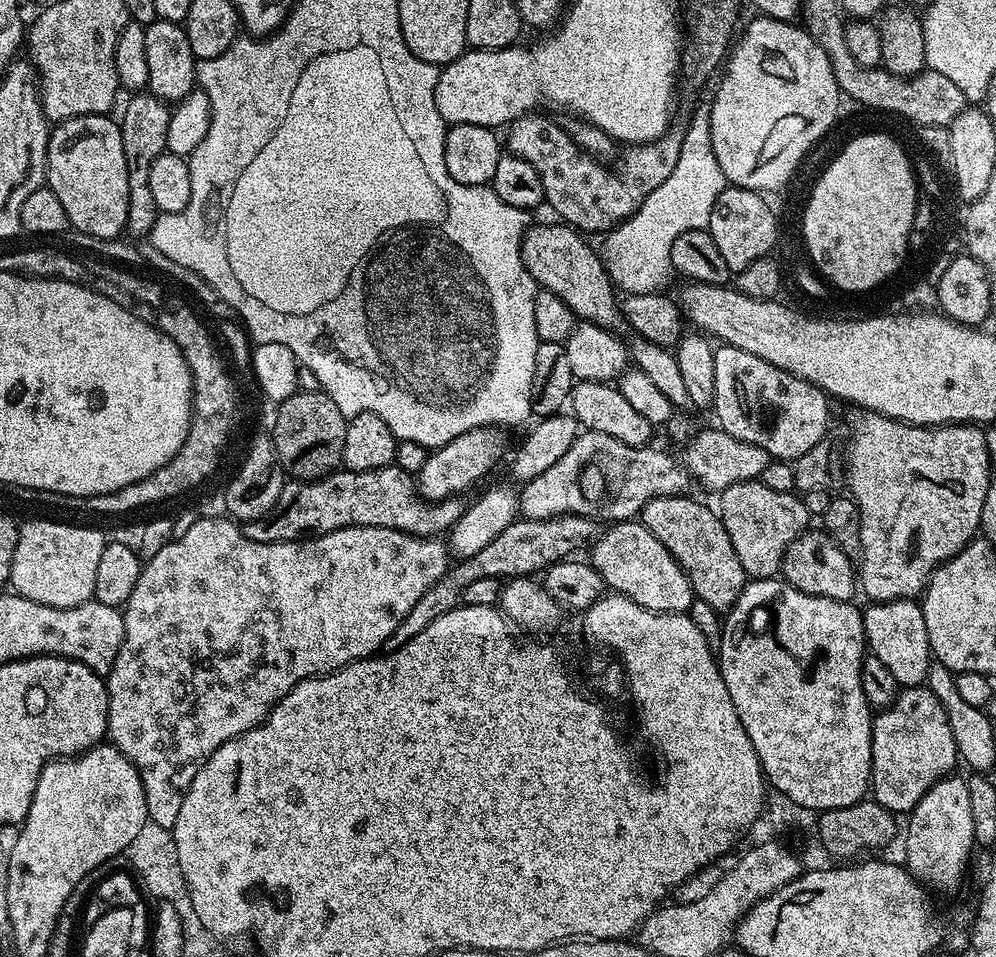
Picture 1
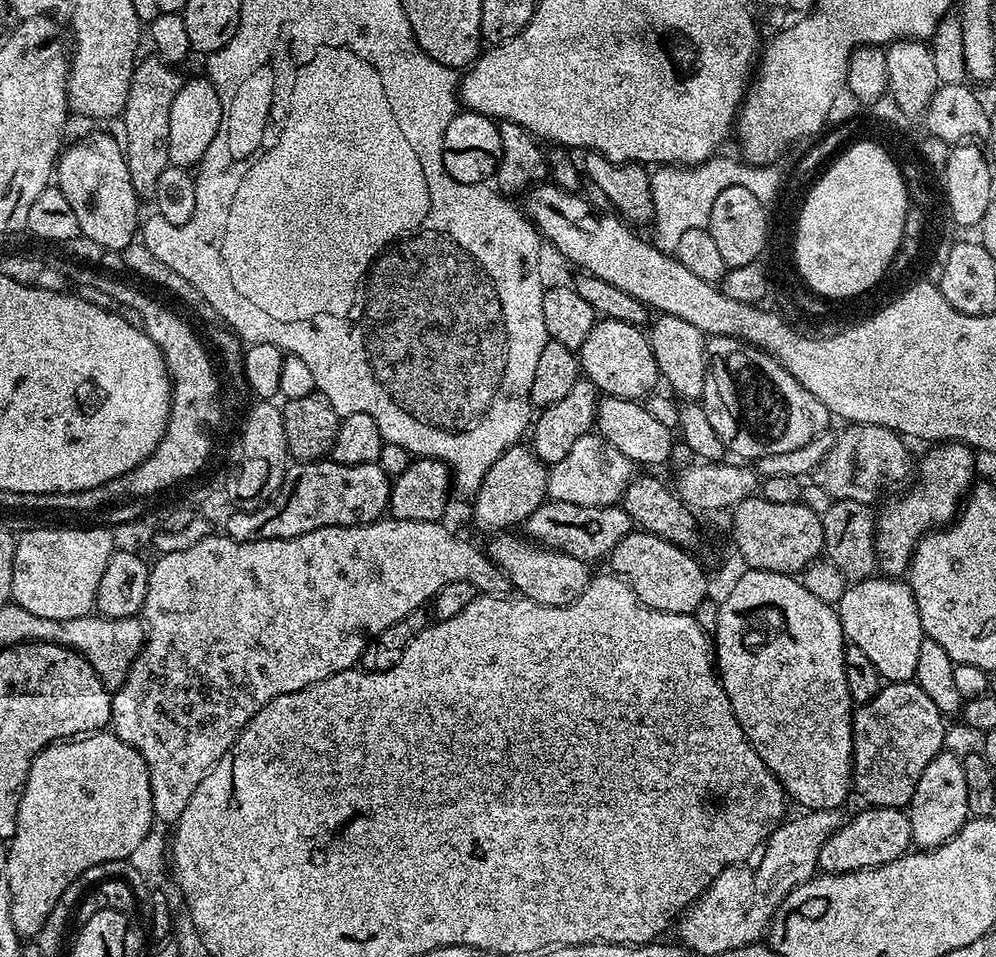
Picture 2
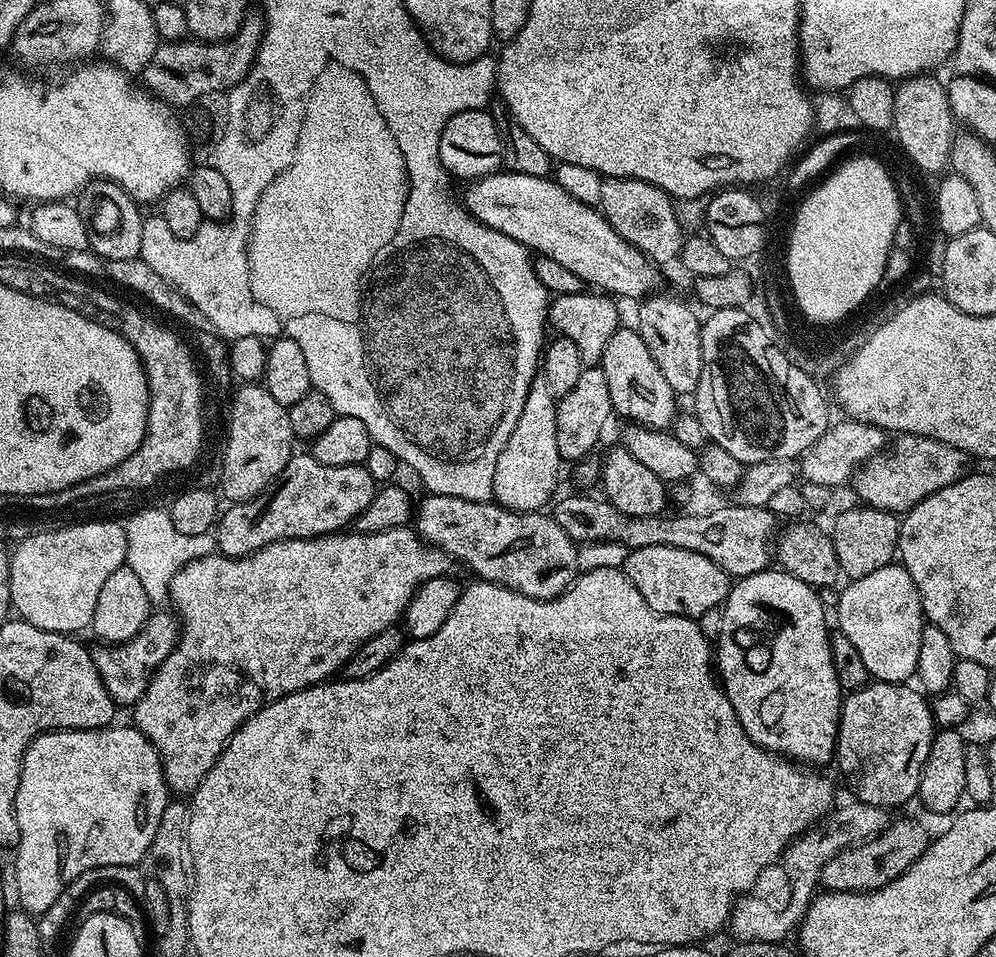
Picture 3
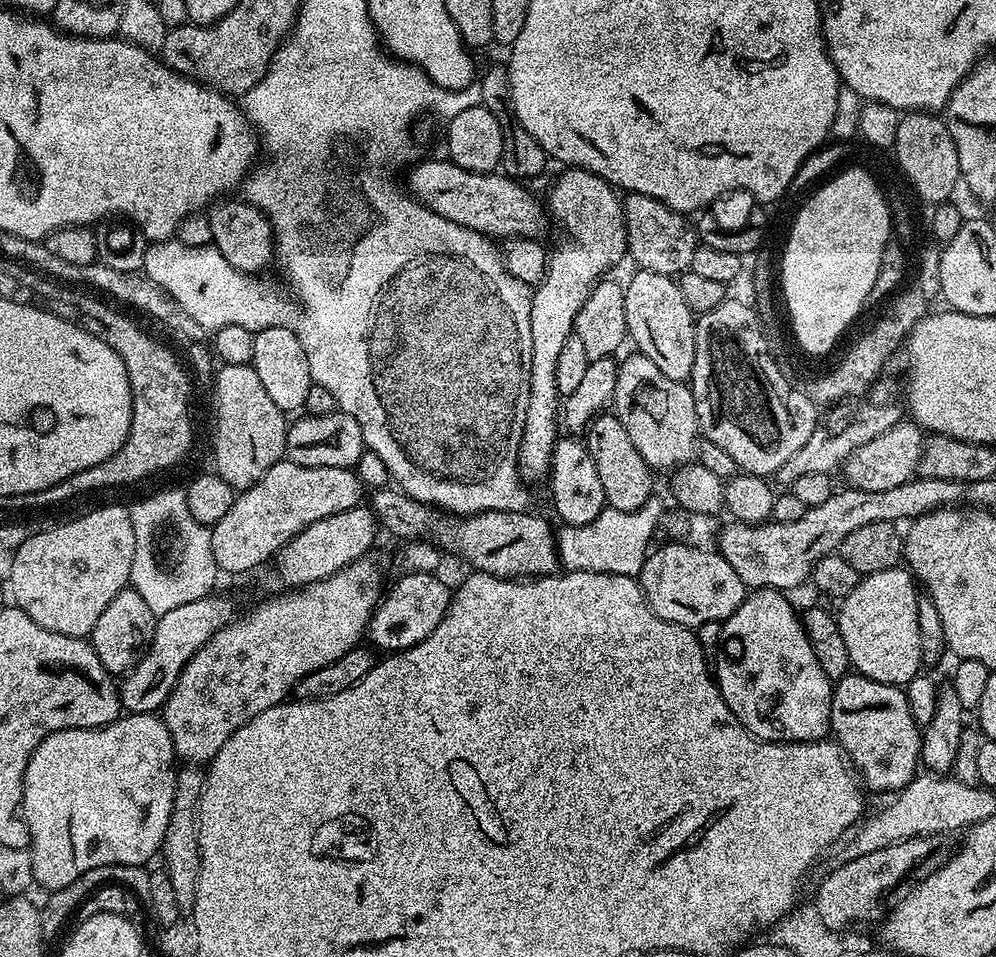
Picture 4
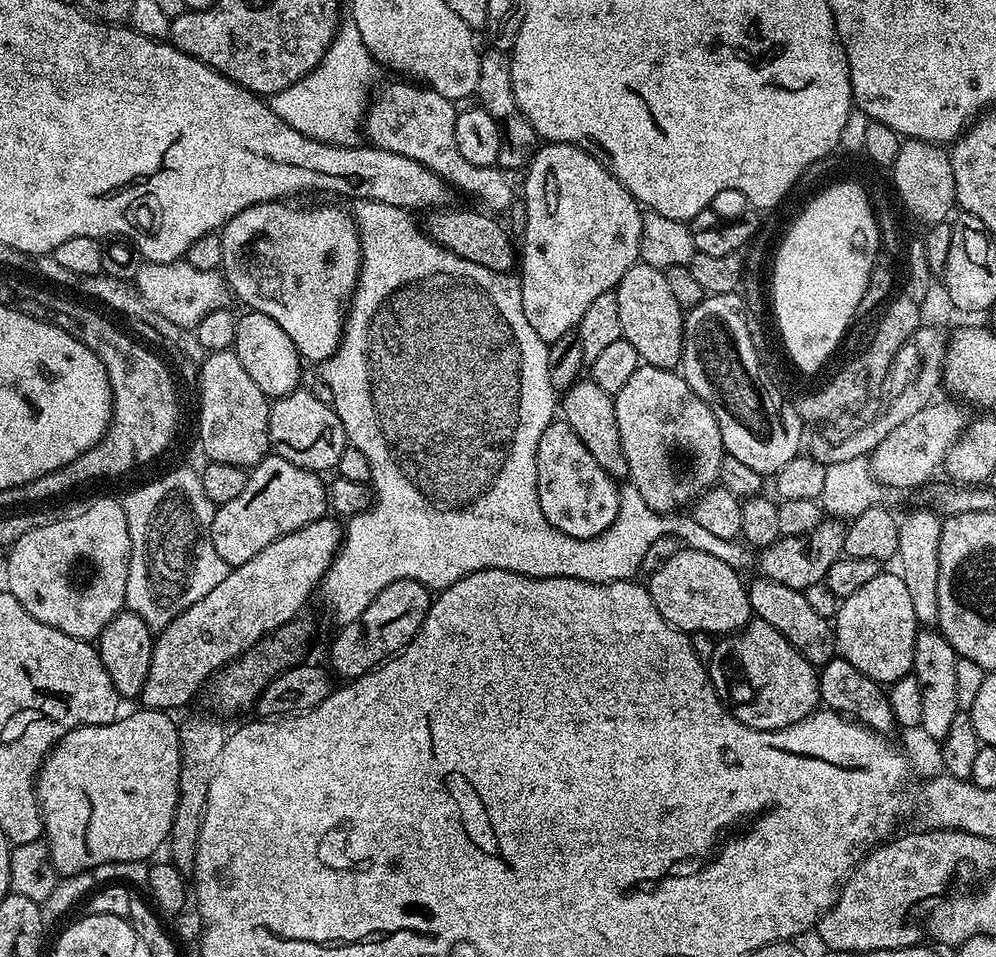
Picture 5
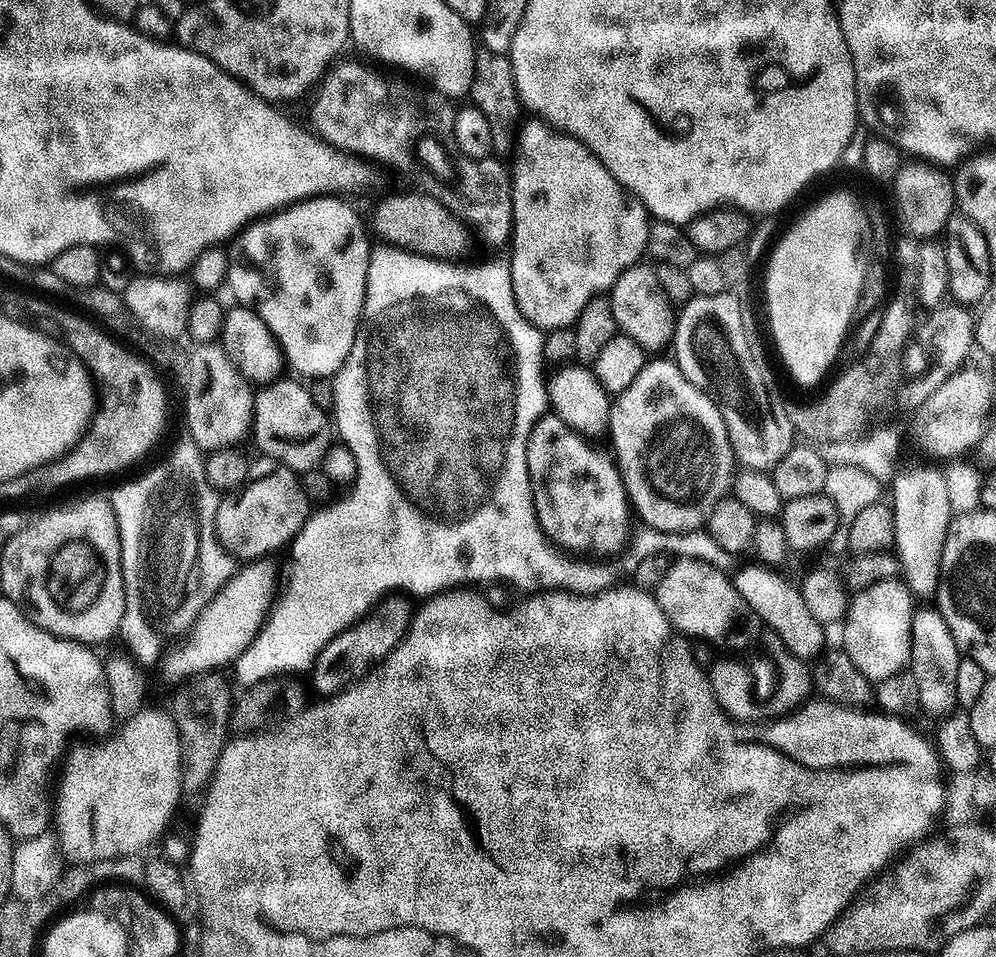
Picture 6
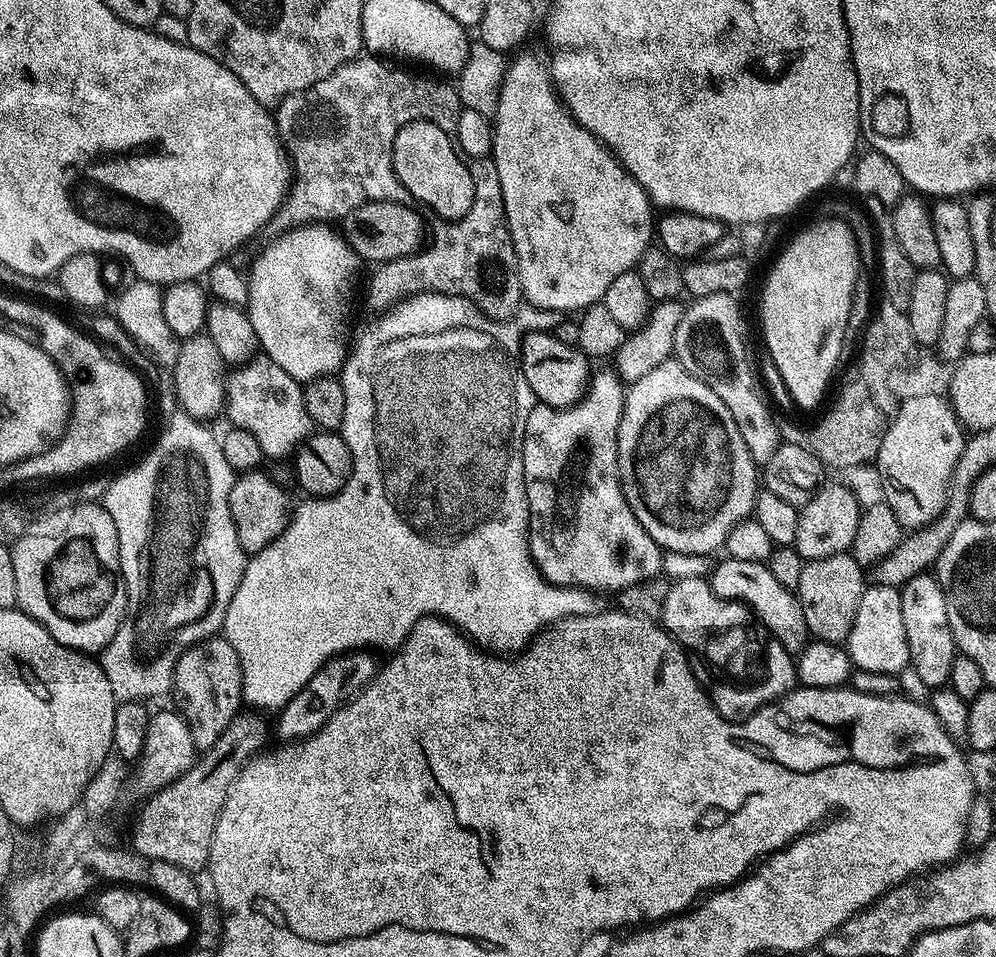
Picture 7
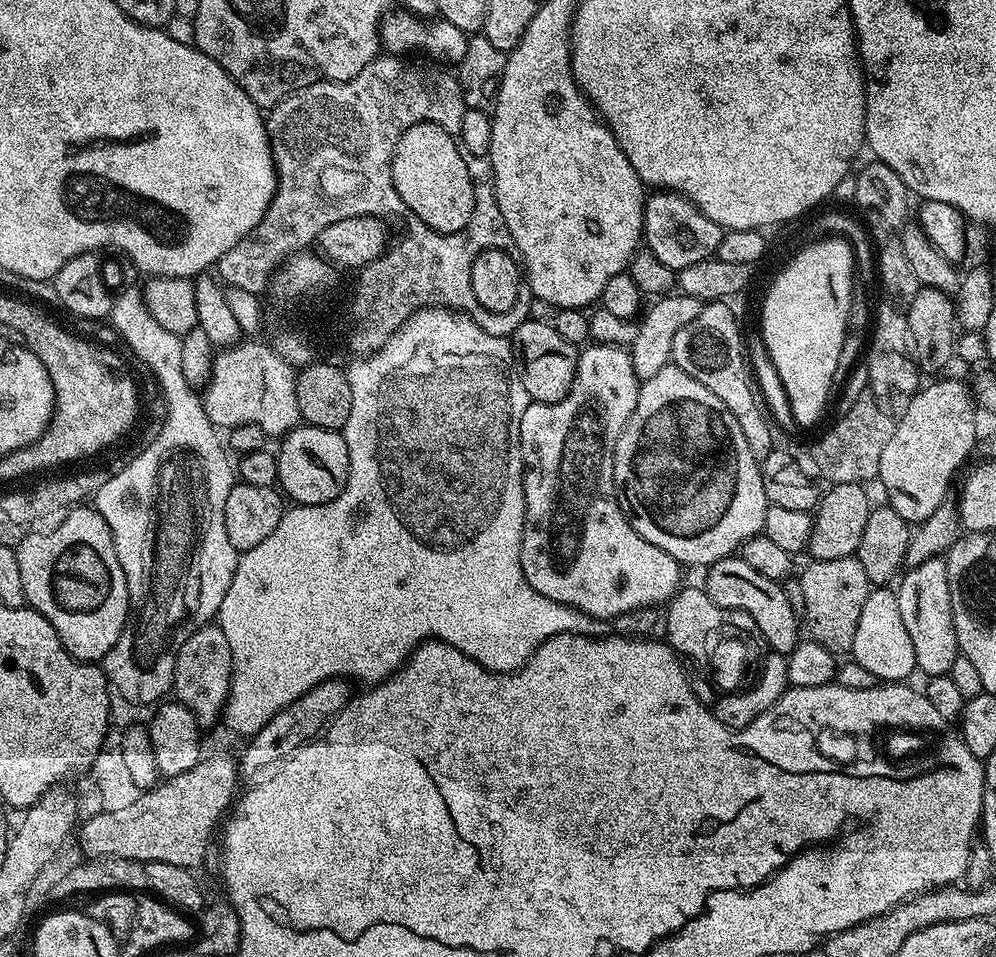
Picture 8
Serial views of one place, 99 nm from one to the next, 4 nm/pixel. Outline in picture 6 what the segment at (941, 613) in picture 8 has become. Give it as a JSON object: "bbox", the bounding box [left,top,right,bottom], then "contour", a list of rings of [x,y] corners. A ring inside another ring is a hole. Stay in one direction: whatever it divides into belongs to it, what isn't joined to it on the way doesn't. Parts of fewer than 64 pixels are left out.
{"bbox":[908,606,961,718],"contour":[[[935,606],[917,607],[912,613],[910,626],[908,668],[914,674],[914,683],[918,686],[921,709],[925,713],[928,711],[932,718],[939,718],[957,707],[954,689],[961,658],[960,648],[954,642],[954,634],[950,634],[950,626],[946,626],[946,618],[942,618],[940,609]]]}

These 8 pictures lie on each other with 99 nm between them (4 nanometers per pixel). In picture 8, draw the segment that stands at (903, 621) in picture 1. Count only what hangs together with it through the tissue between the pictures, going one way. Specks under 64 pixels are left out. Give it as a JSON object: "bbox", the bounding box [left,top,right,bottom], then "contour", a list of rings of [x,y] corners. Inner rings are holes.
{"bbox":[850,586,917,682],"contour":[[[876,586],[868,593],[866,606],[862,606],[862,615],[858,617],[858,631],[854,633],[850,656],[855,663],[866,666],[866,670],[870,670],[870,674],[874,674],[880,682],[904,682],[911,672],[917,671],[910,633],[902,623],[898,598],[891,587]]]}

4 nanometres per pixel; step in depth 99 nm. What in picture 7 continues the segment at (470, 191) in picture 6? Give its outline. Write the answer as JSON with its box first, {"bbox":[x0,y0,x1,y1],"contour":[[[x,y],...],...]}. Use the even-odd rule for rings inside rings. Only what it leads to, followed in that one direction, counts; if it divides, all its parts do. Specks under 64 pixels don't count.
{"bbox":[368,158,522,318],"contour":[[[491,158],[468,160],[467,166],[473,176],[476,194],[473,205],[465,216],[460,219],[459,232],[452,228],[440,236],[440,244],[444,248],[425,247],[422,254],[405,256],[403,260],[390,260],[379,265],[380,268],[372,276],[368,284],[368,304],[372,308],[387,310],[400,303],[401,300],[415,296],[417,292],[441,292],[447,296],[465,296],[473,300],[480,310],[493,318],[508,318],[513,315],[519,304],[522,304],[520,291],[520,275],[518,274],[518,258],[514,250],[512,235],[508,229],[506,210],[502,202],[502,182],[498,178],[498,166],[494,166]]]}

